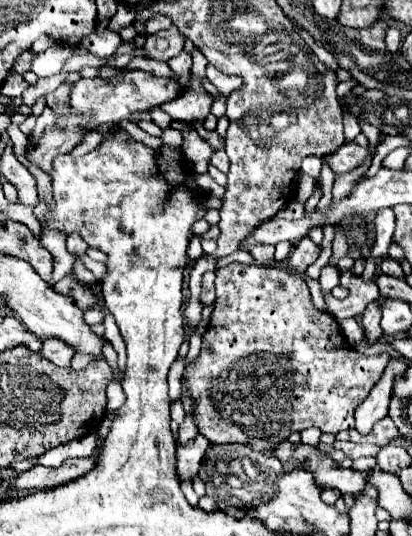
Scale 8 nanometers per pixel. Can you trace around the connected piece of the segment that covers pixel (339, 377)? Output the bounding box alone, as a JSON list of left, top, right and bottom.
[183,264,389,452]

